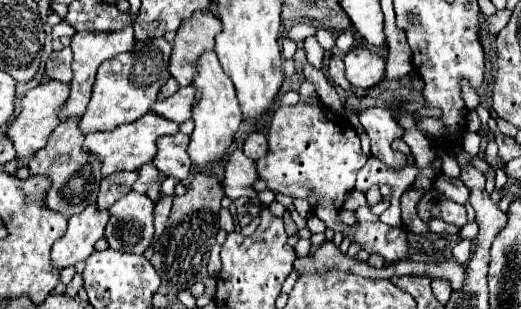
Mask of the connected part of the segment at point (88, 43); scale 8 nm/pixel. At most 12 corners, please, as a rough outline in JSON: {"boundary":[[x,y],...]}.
{"boundary":[[133,27],[75,33],[59,121],[83,115],[97,67],[135,45]]}

